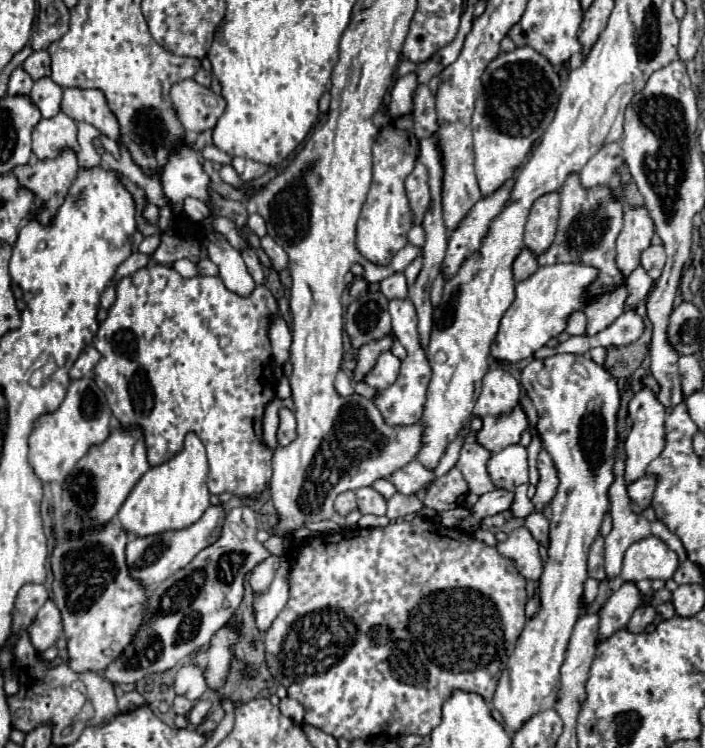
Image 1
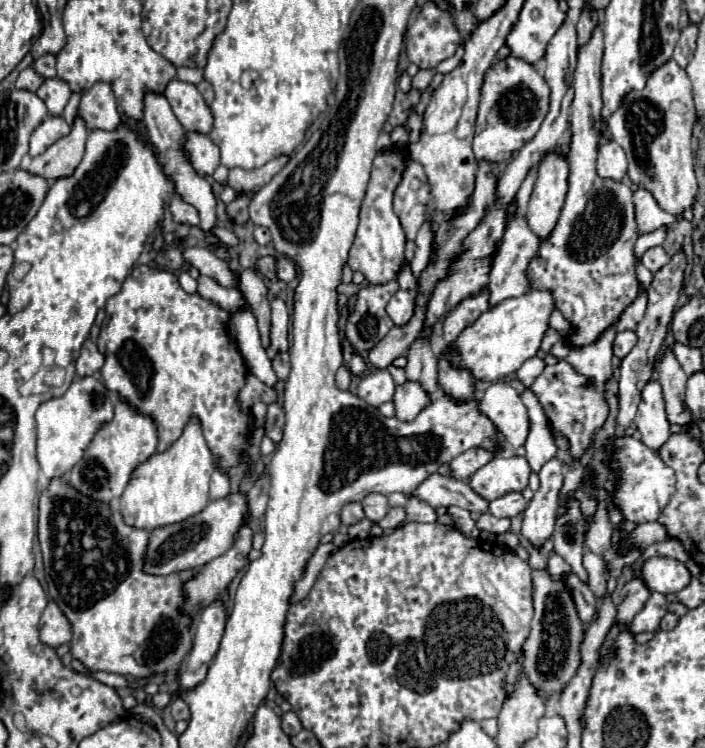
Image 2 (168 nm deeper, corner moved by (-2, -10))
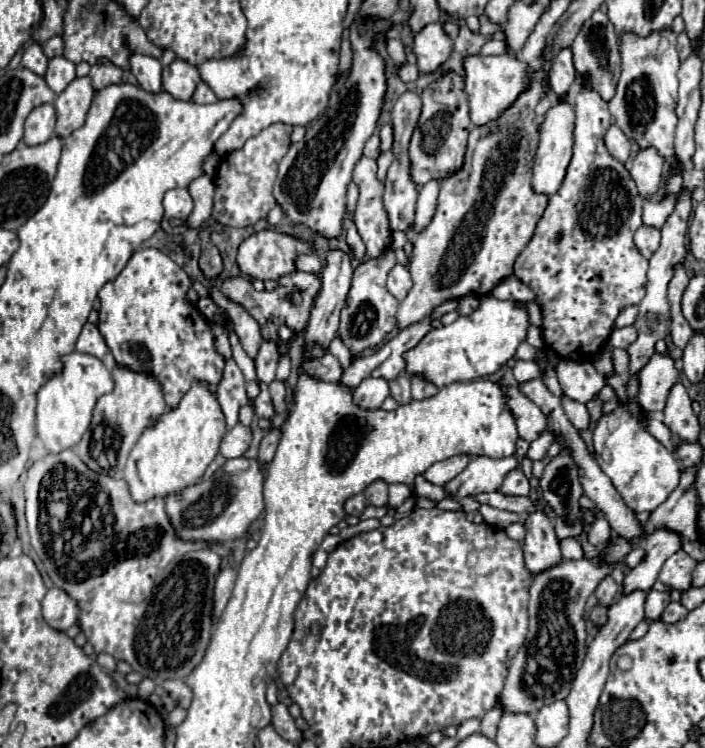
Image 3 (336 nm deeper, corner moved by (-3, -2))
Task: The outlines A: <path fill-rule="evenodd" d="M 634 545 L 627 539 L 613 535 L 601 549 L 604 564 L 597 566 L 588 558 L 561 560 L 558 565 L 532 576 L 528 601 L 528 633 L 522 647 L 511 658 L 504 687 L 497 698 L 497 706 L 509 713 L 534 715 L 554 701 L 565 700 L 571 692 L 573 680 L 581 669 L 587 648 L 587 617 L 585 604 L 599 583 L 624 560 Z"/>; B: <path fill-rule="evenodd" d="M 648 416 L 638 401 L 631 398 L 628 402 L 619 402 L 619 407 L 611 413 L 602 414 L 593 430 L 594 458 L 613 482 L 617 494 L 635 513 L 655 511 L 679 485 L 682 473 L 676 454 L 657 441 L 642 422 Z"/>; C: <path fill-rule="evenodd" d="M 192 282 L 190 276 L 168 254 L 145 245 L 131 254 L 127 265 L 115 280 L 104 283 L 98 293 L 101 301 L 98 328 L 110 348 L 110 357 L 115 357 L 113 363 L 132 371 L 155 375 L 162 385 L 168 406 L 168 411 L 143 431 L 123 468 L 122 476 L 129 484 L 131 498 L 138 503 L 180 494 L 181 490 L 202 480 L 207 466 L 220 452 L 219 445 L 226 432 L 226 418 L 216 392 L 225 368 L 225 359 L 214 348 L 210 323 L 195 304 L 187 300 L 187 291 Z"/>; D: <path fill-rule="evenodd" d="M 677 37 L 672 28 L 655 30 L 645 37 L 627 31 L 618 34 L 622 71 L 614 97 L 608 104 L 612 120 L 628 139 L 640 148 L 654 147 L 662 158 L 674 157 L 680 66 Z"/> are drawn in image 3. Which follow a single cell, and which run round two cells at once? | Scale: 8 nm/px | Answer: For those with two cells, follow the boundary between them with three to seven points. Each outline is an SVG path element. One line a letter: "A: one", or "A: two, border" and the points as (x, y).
A: one
B: one
C: two, border (215, 392), (204, 382), (195, 380), (176, 405), (168, 408)
D: one

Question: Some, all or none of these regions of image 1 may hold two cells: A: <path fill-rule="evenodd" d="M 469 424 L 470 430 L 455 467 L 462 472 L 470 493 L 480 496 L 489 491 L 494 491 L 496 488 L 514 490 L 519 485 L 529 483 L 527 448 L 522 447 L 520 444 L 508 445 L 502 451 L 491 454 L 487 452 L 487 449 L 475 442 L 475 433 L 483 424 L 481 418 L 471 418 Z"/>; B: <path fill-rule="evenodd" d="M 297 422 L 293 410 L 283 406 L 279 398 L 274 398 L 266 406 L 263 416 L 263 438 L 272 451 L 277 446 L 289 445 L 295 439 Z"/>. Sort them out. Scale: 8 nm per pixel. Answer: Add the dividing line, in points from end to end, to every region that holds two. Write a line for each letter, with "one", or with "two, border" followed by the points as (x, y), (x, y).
A: two, border (491, 454), (485, 462), (485, 469), (490, 481), (497, 487)
B: two, border (283, 406), (277, 411), (278, 424), (275, 433), (277, 445)

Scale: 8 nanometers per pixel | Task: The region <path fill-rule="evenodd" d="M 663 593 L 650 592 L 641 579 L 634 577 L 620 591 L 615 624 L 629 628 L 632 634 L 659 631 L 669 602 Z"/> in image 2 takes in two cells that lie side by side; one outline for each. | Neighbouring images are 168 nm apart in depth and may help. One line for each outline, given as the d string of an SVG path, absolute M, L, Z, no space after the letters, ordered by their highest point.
M634 577L620 591L620 604L617 605L615 624L628 627L635 615L644 608L651 592L641 579Z
M651 592L644 608L635 615L628 628L632 634L659 631L661 621L667 613L669 602L663 593Z

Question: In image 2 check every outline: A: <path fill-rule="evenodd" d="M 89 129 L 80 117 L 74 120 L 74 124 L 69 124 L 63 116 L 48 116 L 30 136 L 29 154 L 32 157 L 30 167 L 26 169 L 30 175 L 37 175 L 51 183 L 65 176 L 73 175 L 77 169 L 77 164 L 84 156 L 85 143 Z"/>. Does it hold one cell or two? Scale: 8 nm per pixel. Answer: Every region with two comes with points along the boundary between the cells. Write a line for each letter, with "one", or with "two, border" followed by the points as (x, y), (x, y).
A: two, border (71, 124), (66, 135), (32, 158)

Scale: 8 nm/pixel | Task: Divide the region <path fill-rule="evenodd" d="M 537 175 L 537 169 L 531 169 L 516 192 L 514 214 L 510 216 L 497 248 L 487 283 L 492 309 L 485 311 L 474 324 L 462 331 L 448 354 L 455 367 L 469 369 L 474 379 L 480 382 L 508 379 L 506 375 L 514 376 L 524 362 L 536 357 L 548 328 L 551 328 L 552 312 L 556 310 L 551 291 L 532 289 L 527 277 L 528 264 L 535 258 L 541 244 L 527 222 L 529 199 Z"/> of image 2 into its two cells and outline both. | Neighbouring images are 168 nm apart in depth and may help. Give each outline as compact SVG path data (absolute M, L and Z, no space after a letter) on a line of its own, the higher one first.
M531 169L528 176L525 176L524 182L521 183L520 189L516 192L514 214L510 216L504 237L497 248L493 267L490 270L489 283L487 283L490 291L490 304L493 306L503 302L504 299L520 297L531 288L527 277L528 264L540 250L541 241L528 228L527 209L537 175L537 169Z
M530 288L520 297L504 299L462 331L448 357L455 367L472 371L474 379L480 382L508 379L506 375L514 376L524 362L537 356L544 336L551 328L550 317L555 310L555 299L548 290Z

